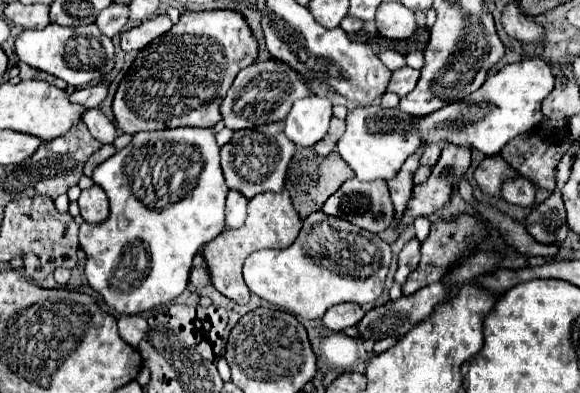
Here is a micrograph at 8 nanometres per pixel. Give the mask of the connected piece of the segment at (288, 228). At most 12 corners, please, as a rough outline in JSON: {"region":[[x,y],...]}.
{"region":[[288,191],[256,195],[238,231],[202,253],[212,285],[246,305],[246,257],[290,247],[302,219]]}

